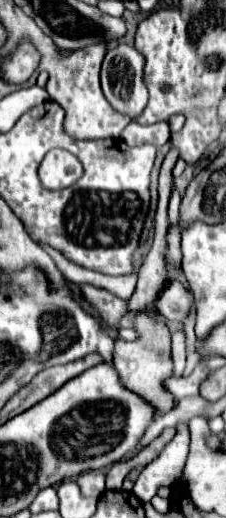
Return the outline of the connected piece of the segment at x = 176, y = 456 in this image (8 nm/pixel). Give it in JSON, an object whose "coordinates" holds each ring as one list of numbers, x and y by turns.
{"coordinates":[[185,421,177,423,177,435,165,449,153,459,135,481,133,493,143,501,151,501,159,487,175,487,181,481,181,473,189,455,189,425]]}

